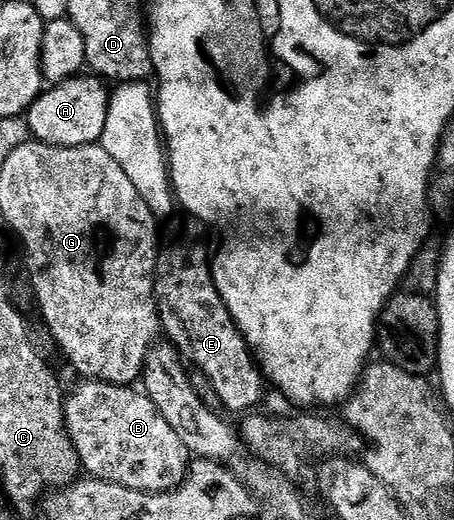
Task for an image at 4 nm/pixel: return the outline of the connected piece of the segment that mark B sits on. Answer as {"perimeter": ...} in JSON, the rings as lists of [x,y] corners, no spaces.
{"perimeter":[[[81,382],[76,392],[64,400],[64,427],[72,438],[74,449],[80,458],[81,468],[89,476],[107,483],[117,483],[135,491],[173,491],[188,475],[190,456],[178,433],[150,401],[143,390],[132,385],[115,383]]]}

